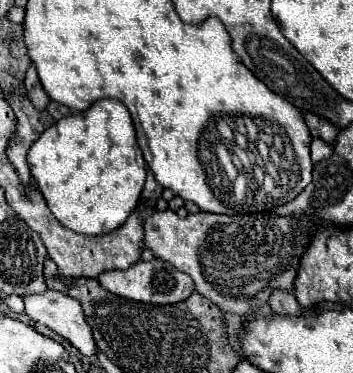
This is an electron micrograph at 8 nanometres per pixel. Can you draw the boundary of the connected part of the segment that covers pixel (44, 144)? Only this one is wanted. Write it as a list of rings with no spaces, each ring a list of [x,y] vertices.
[[[114,99],[96,101],[84,113],[58,119],[32,143],[30,173],[64,227],[82,235],[104,235],[128,219],[146,179],[146,163],[136,143],[130,113]]]

